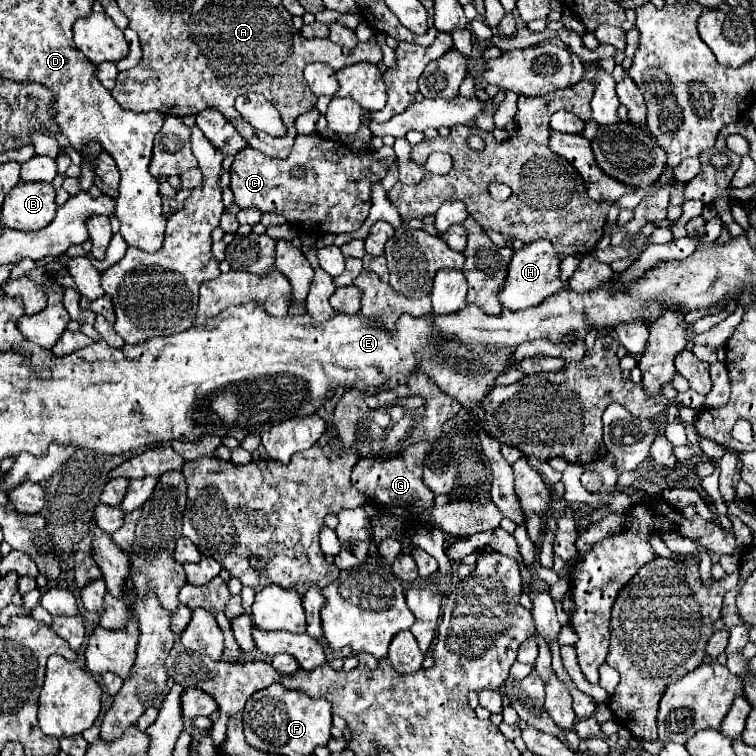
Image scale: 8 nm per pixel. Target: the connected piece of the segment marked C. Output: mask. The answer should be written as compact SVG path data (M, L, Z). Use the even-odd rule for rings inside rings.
M318 133L298 135L292 153L286 159L272 159L252 147L244 147L230 167L230 189L234 193L234 203L242 209L258 207L262 213L284 215L302 235L318 237L324 233L350 233L358 231L368 217L368 185L372 179L382 179L394 159L394 149L386 145L380 151L366 149L356 153L344 143L324 139ZM296 167L304 167L302 177L292 175ZM364 169L368 169L370 175L364 175Z

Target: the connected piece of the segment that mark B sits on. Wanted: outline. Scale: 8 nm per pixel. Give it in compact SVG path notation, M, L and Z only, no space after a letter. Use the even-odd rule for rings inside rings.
M20 181L6 193L2 223L18 231L36 231L54 219L56 209L56 191L52 183Z

